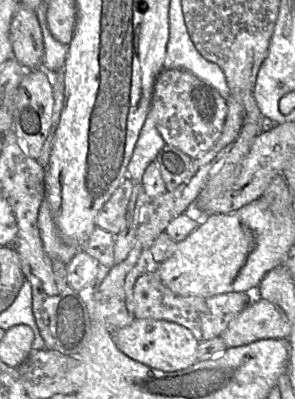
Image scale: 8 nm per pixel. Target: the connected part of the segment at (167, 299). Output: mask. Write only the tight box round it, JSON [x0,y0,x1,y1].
[133,271,253,342]

